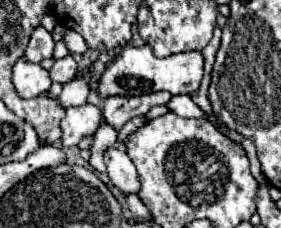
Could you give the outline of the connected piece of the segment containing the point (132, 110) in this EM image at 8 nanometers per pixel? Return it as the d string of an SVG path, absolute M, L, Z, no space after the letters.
M152 92L146 96L110 96L104 106L104 118L114 128L122 128L128 120L144 116L156 104L168 104L170 92Z

